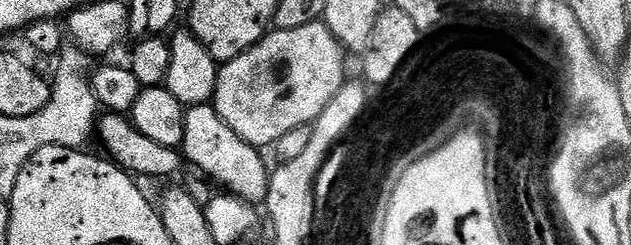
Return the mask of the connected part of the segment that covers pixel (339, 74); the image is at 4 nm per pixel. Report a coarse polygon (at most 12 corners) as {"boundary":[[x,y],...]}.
{"boundary":[[324,21],[274,29],[217,76],[217,114],[272,147],[347,81]]}

